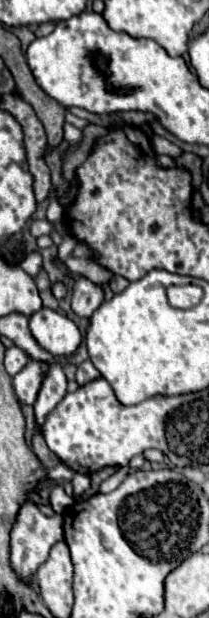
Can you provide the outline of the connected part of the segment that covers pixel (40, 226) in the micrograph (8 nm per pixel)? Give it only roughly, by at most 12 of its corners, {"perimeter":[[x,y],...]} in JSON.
{"perimeter":[[31,221],[31,235],[41,237],[49,235],[53,223],[45,221]]}

